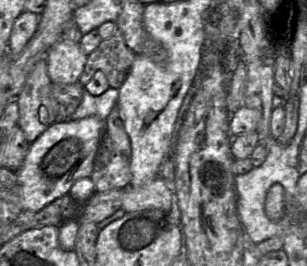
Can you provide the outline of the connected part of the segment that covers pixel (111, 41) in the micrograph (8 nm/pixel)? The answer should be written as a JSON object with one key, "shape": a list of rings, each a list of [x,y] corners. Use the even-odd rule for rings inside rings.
{"shape":[[[116,27],[112,36],[102,40],[98,47],[87,55],[85,66],[78,82],[85,86],[97,71],[102,71],[108,80],[109,86],[119,89],[130,72],[135,57],[136,54],[126,45],[121,31]]]}

